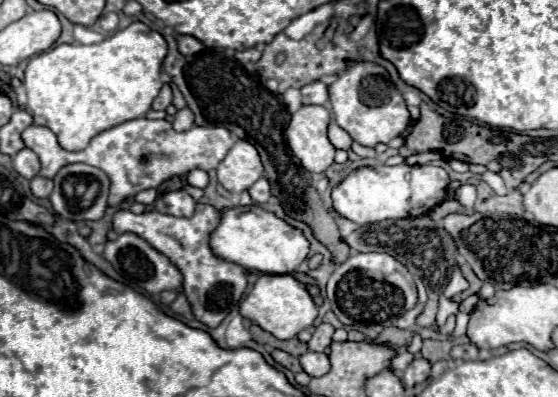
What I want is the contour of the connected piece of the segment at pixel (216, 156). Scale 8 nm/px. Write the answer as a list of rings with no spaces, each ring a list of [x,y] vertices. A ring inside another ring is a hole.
[[[146,117],[132,119],[98,133],[82,151],[62,149],[56,141],[56,135],[48,131],[48,127],[30,125],[22,133],[22,139],[26,147],[40,157],[42,177],[54,179],[54,175],[64,165],[70,165],[70,163],[88,163],[102,169],[110,179],[110,187],[116,189],[116,191],[110,191],[108,195],[108,203],[112,207],[118,207],[124,199],[134,197],[142,189],[158,187],[162,181],[166,181],[172,175],[188,175],[188,171],[192,169],[202,169],[202,171],[216,169],[218,163],[226,157],[226,153],[232,147],[232,135],[224,127],[194,125],[192,129],[178,133],[172,129],[168,121],[150,121]]]

